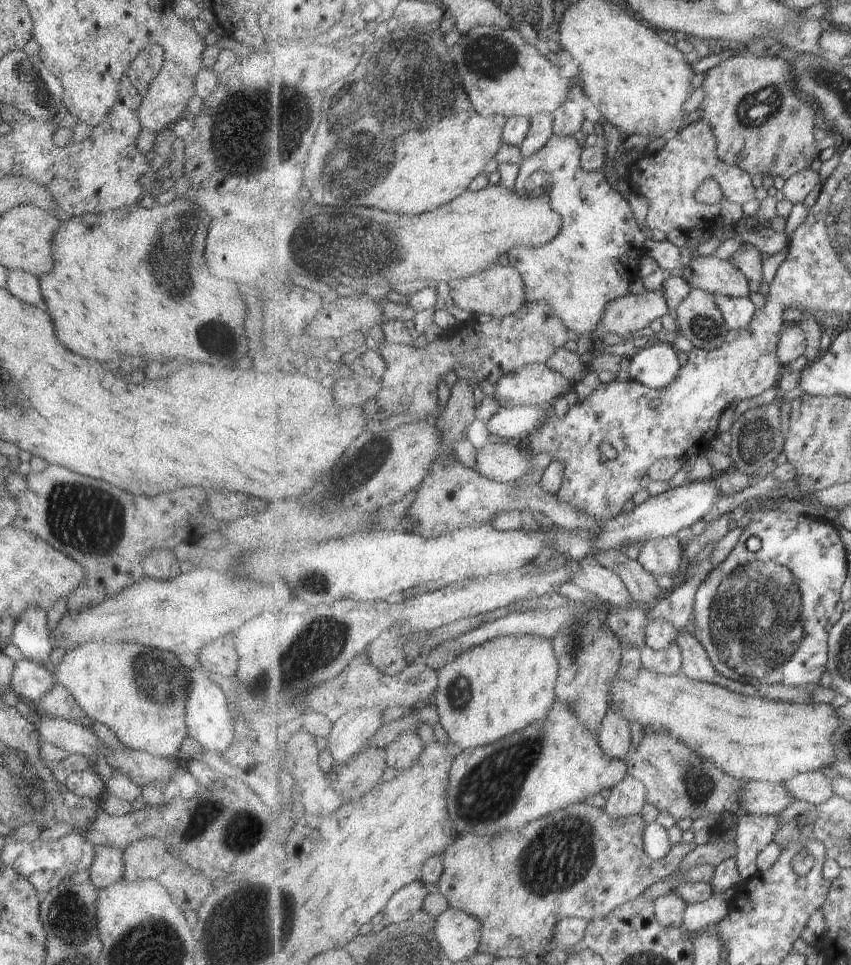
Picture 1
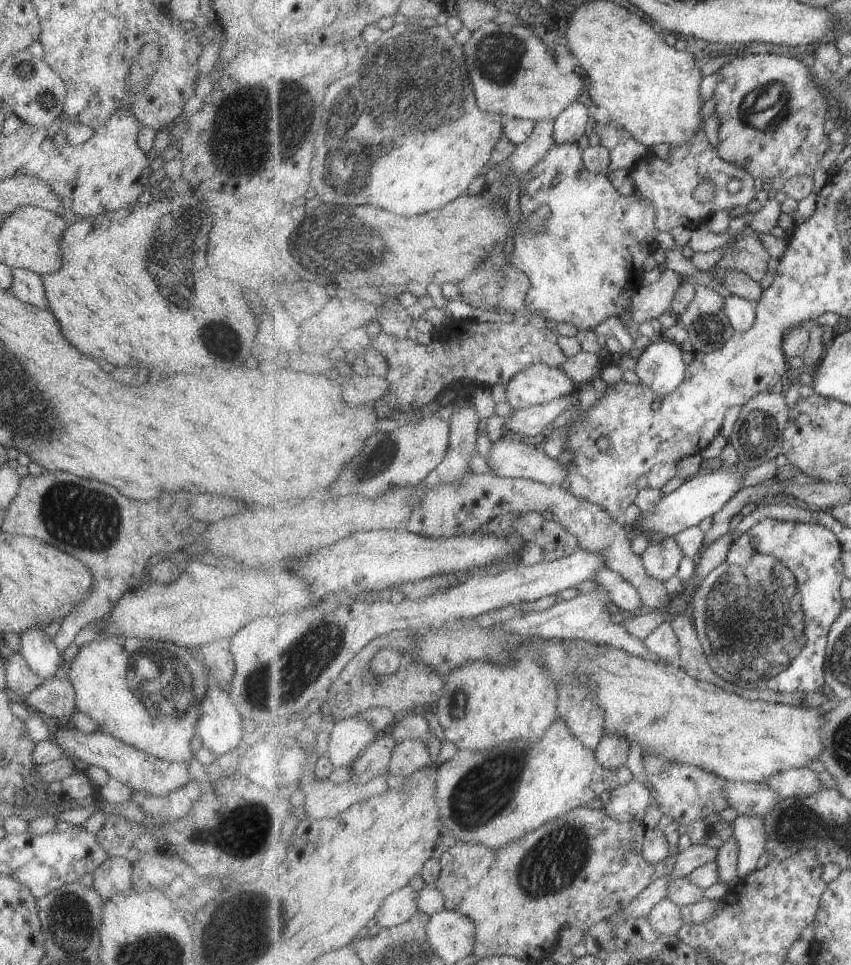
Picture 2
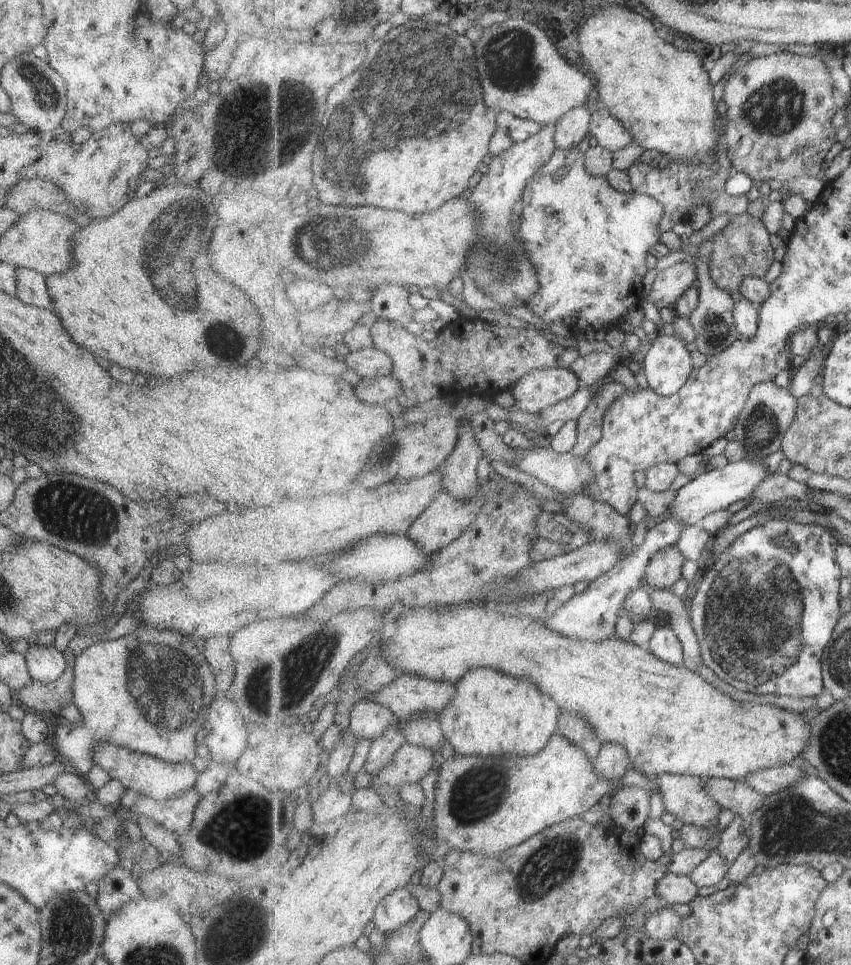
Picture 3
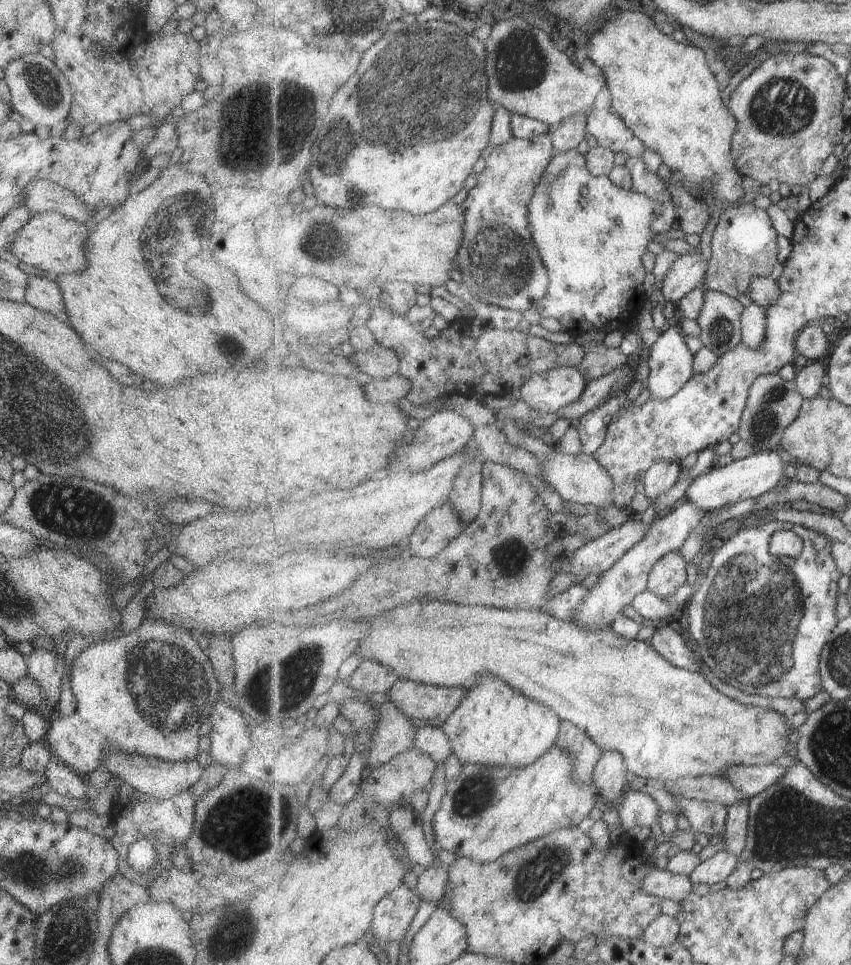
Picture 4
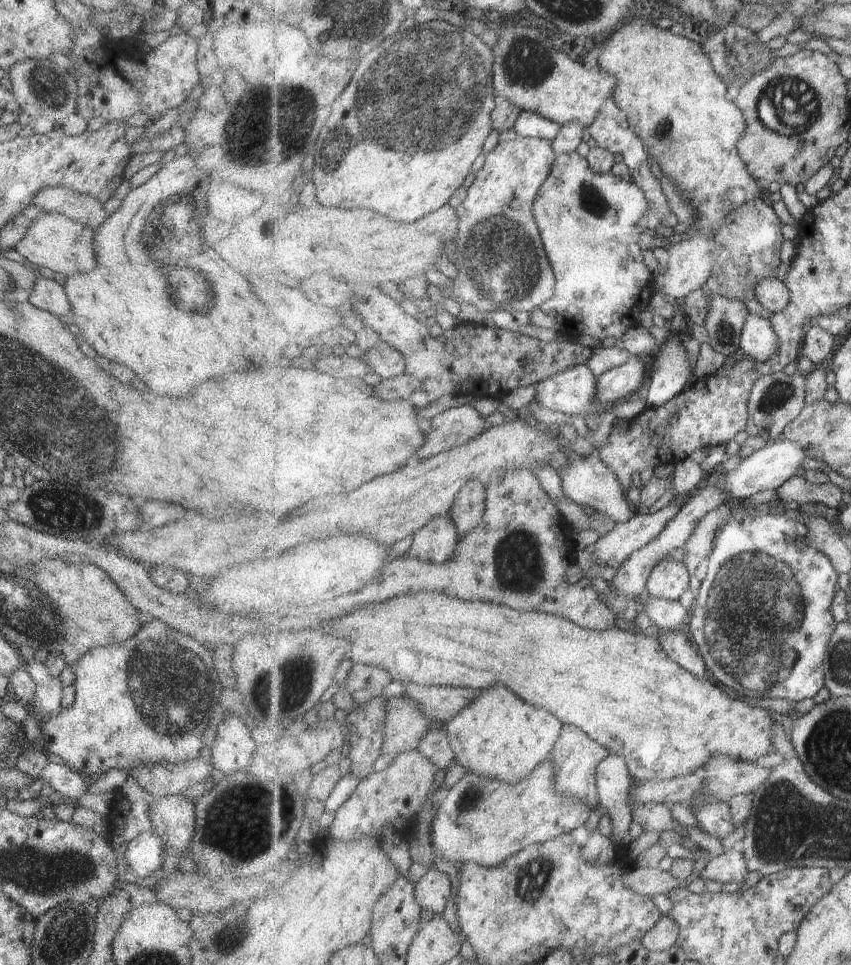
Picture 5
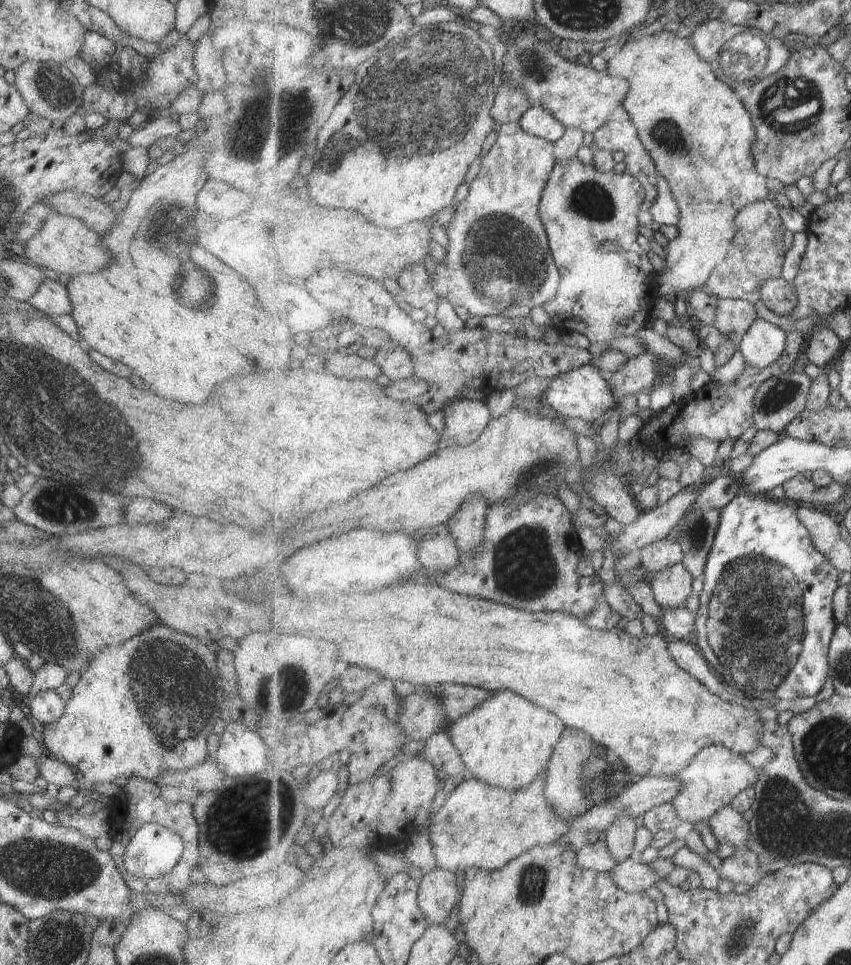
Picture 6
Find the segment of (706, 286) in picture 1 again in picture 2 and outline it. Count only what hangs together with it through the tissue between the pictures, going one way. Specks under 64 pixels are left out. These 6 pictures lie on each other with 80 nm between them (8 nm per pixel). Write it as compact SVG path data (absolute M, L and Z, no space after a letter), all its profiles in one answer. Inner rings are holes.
M715 264L707 272L715 279L716 282L721 283L728 289L731 294L740 296L741 298L750 300L757 304L765 292L758 282L755 282L751 276L744 272L724 269L719 264Z

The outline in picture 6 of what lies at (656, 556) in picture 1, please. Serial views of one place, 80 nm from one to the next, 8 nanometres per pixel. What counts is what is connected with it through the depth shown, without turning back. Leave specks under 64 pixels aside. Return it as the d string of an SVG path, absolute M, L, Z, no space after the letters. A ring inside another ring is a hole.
M679 563L654 573L654 579L649 584L661 607L676 609L686 606L692 593L693 579L691 571L683 563Z

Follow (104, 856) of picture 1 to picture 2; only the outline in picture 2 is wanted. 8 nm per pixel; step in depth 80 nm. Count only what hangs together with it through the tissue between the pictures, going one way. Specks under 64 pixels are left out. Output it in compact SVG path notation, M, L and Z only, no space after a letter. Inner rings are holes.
M111 855L91 872L92 886L105 900L115 893L130 888L130 862L128 858Z

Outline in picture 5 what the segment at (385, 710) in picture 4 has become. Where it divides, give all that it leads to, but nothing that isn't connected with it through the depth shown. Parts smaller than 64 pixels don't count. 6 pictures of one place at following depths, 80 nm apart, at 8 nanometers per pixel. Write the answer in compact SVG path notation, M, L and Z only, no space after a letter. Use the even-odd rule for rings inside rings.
M401 696L387 700L386 706L382 754L398 756L407 751L417 751L428 730L437 726L414 703Z

